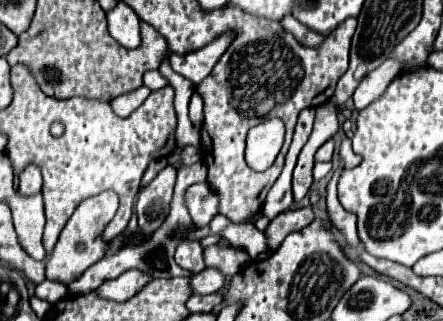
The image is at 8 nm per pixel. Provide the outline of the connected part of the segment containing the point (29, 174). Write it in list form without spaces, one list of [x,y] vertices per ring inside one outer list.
[[[29,166],[21,172],[19,176],[19,188],[17,192],[21,196],[31,196],[31,194],[39,194],[41,192],[41,172],[37,166]]]

